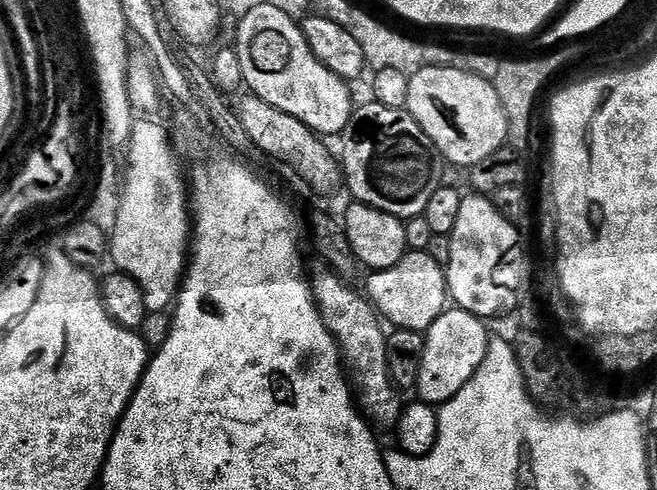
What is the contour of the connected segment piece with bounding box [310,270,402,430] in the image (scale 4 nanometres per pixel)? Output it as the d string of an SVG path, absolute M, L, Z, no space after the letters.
M331 270L311 273L312 296L320 307L322 318L340 348L344 375L352 389L355 403L369 425L377 429L395 429L402 411L401 393L392 383L387 366L388 339L385 325L365 295L355 292L353 285Z

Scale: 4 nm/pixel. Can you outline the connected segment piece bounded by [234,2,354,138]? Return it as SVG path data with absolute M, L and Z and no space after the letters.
M273 2L239 17L234 47L242 62L247 91L311 128L320 138L339 137L354 111L349 81L327 68L311 52L301 25Z

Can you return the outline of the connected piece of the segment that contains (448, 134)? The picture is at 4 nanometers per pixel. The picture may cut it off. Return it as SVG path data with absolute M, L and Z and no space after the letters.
M426 67L411 73L409 79L407 113L418 122L421 130L431 139L437 155L447 165L450 163L468 170L476 167L478 162L485 161L490 154L507 145L509 122L506 120L506 112L502 108L502 102L498 98L493 81L454 70L453 67Z

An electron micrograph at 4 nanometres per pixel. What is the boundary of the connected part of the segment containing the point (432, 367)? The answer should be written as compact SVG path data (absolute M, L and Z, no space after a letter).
M452 306L428 327L424 336L420 377L416 382L419 399L423 403L433 406L445 404L466 386L466 382L470 382L470 378L474 378L478 366L482 366L482 358L486 358L490 339L490 333L484 324L487 323L481 317Z

